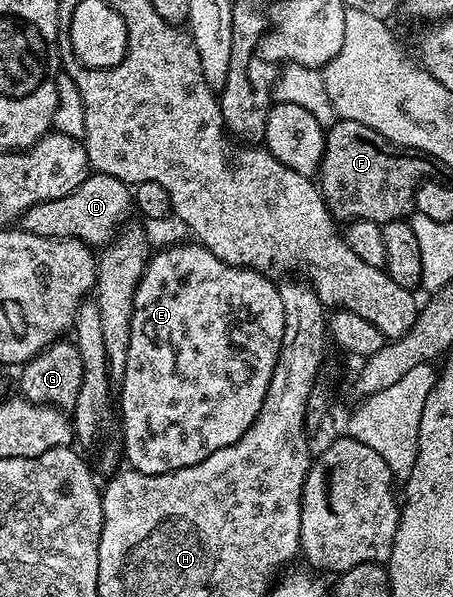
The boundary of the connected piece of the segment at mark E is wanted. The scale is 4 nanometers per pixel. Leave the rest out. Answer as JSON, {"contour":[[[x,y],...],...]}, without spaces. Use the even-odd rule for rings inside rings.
{"contour":[[[197,242],[191,244],[182,244],[179,248],[166,248],[163,252],[155,251],[149,262],[146,264],[144,274],[140,278],[140,282],[136,286],[136,294],[134,295],[134,309],[132,310],[132,338],[128,338],[128,366],[124,370],[124,378],[120,385],[122,391],[122,404],[120,400],[120,416],[122,412],[122,444],[120,443],[121,451],[124,453],[124,460],[126,460],[133,471],[140,474],[164,474],[165,472],[175,472],[184,466],[196,466],[196,462],[200,462],[204,458],[208,458],[208,454],[212,454],[216,450],[220,450],[224,446],[234,444],[242,435],[250,429],[252,422],[260,414],[260,406],[264,402],[264,394],[268,390],[268,382],[272,378],[272,370],[276,366],[276,358],[280,354],[280,346],[284,338],[284,302],[280,302],[280,294],[278,293],[278,284],[275,283],[269,275],[261,272],[254,272],[250,268],[237,268],[231,264],[225,264],[220,258],[216,258],[216,254],[212,254],[206,248],[202,247]],[[190,336],[194,339],[194,344],[198,349],[195,350],[194,368],[190,365]]]}

